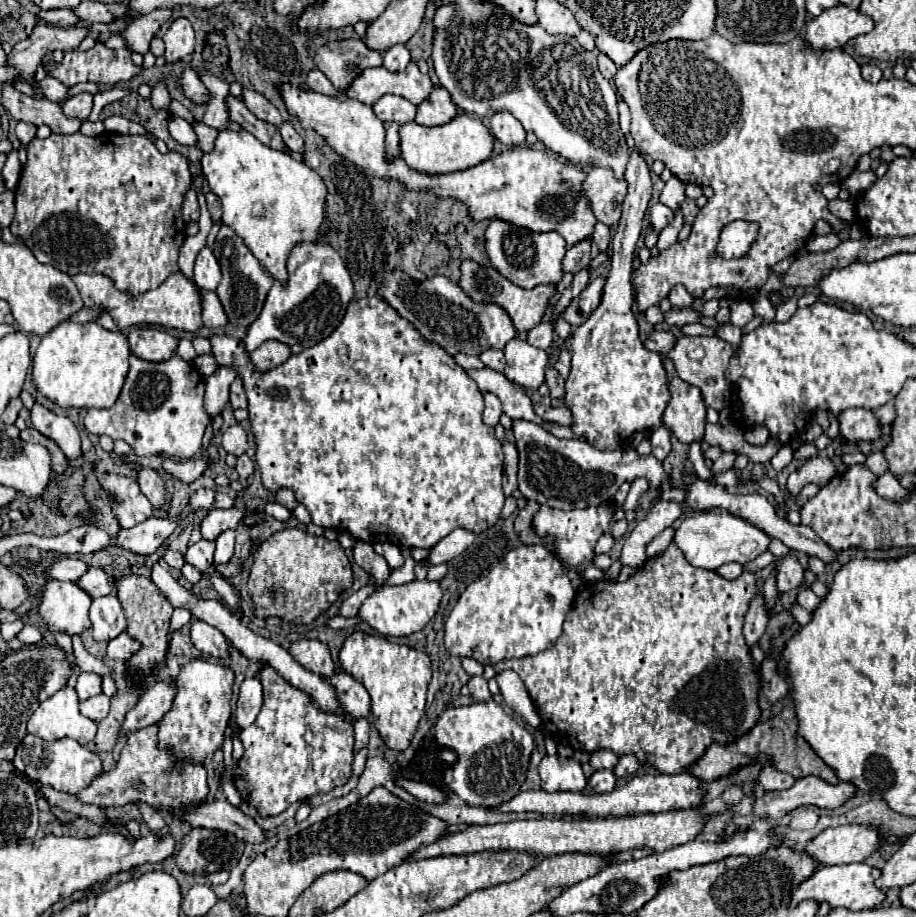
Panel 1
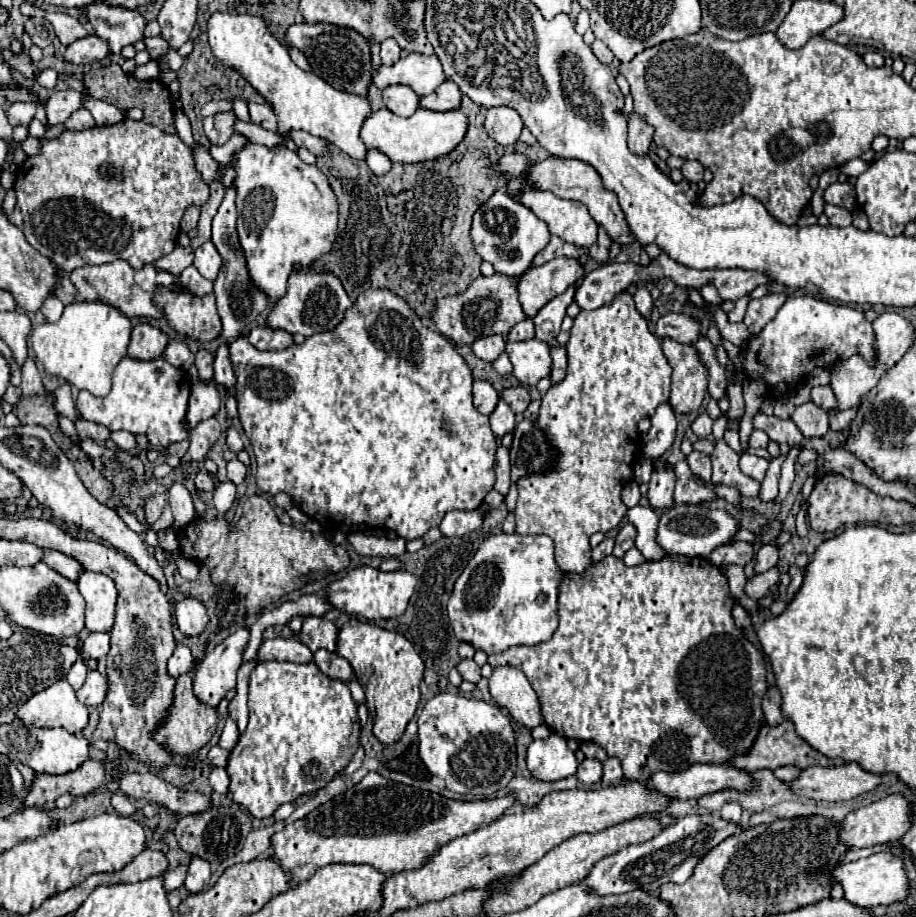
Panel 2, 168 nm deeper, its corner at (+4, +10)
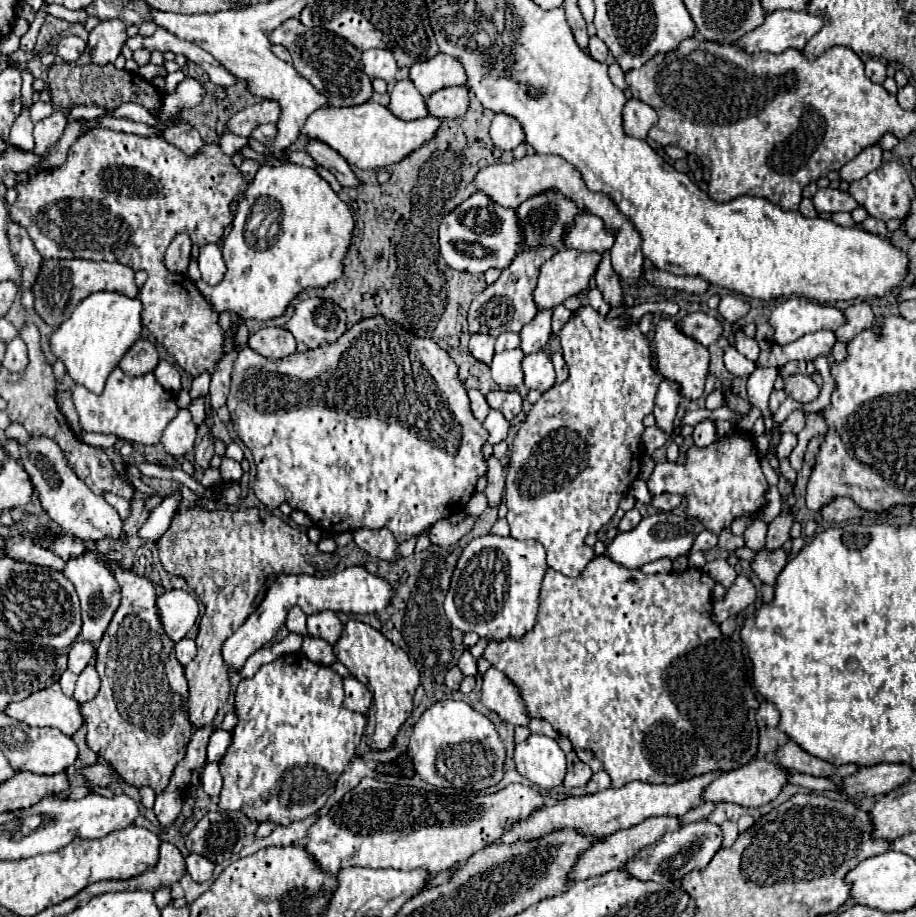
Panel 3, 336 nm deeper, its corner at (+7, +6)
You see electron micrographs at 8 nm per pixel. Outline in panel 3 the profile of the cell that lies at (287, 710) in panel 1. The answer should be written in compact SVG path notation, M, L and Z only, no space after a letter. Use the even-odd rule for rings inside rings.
M300 651L278 657L276 661L262 665L254 677L242 679L234 703L238 723L230 731L232 739L220 761L224 779L218 803L220 809L242 811L250 821L272 821L276 825L290 825L292 821L318 813L334 793L336 779L356 755L368 721L366 715L344 709L342 701L342 677L330 667L320 667L310 659L304 659L304 653Z

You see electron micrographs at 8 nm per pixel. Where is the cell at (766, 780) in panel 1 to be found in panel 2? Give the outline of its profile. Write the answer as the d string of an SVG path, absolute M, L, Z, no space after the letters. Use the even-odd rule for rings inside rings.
M777 767L775 769L775 777L779 779L779 781L783 781L783 783L789 783L789 781L793 781L795 777L799 775L799 769L797 767Z

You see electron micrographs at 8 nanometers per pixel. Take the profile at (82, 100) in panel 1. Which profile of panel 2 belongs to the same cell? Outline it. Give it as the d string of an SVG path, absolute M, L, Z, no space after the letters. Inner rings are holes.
M75 89L55 91L49 97L49 101L45 103L49 125L63 123L73 111L77 111L81 107L81 99L83 99L83 93L81 91L75 91Z

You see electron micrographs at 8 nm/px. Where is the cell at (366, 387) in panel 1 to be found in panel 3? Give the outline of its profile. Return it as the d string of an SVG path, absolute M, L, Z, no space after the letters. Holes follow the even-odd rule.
M370 317L362 319L354 327L350 327L336 343L322 345L318 349L306 351L306 353L294 353L284 359L266 359L260 353L252 351L250 347L244 347L236 361L232 371L232 387L228 393L228 411L232 417L232 427L238 433L238 437L244 441L244 445L252 451L254 463L258 467L256 481L254 481L254 493L256 497L268 507L276 509L282 503L288 501L292 509L304 511L314 523L318 523L320 531L326 531L330 535L338 535L344 531L354 529L382 529L388 527L398 543L418 535L422 529L432 527L438 519L446 519L450 515L462 513L468 499L472 497L476 489L476 481L480 475L488 471L484 459L482 459L482 445L488 439L486 429L482 423L472 415L470 401L466 395L466 389L462 381L458 379L458 367L450 359L450 355L440 349L432 339L418 339L412 333L404 331L400 325L386 321L384 317Z

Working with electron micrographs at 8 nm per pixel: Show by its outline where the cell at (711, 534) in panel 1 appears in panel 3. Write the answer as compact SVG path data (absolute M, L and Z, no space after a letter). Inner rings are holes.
M656 513L656 515L650 515L650 517L644 517L638 527L634 527L632 531L628 533L618 533L614 537L612 543L608 543L608 551L606 555L628 567L628 569L638 569L642 567L644 563L650 563L650 561L656 561L656 559L662 559L662 557L670 557L670 559L676 559L680 555L686 555L694 543L694 527L692 527L692 521L686 519L686 517L678 517L674 513Z

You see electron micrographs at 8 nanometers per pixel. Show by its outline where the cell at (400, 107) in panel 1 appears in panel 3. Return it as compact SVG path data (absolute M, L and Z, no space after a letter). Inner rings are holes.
M402 79L402 81L396 83L396 87L390 93L388 109L404 121L414 121L414 119L428 117L426 99L416 91L416 87L410 79Z

